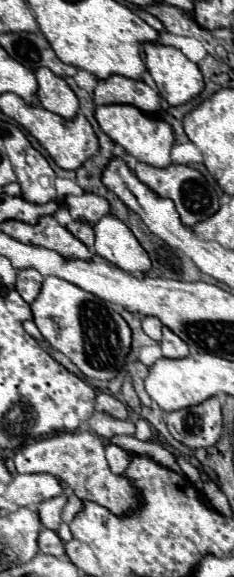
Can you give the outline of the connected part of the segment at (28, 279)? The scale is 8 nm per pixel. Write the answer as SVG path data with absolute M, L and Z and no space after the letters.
M32 268L18 270L16 290L18 290L18 294L20 294L26 302L32 302L32 300L38 296L38 292L40 292L42 280L44 280L44 276L42 276L38 270L32 270Z

